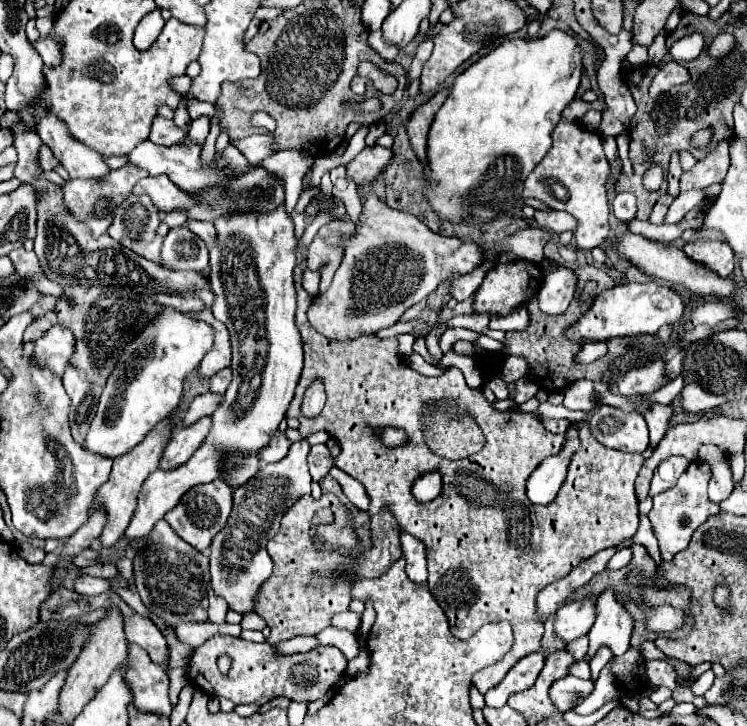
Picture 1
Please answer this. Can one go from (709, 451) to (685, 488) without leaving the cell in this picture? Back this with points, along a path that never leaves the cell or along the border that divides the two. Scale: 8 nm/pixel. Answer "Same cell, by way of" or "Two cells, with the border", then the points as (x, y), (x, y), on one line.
Two cells, with the border (697, 460), (701, 462), (706, 462), (710, 466), (711, 480), (709, 482), (708, 490), (709, 499), (713, 503), (719, 505)

